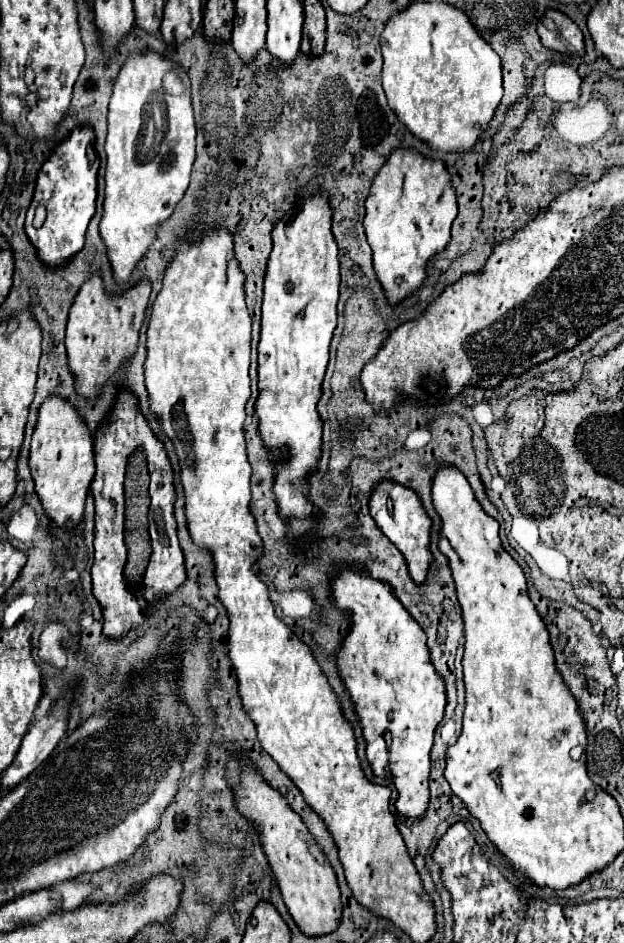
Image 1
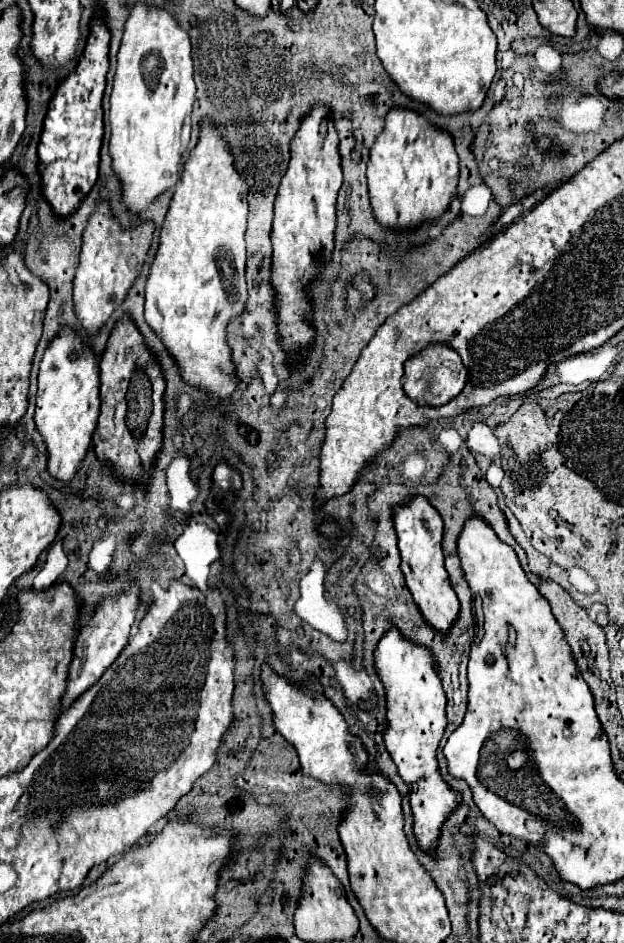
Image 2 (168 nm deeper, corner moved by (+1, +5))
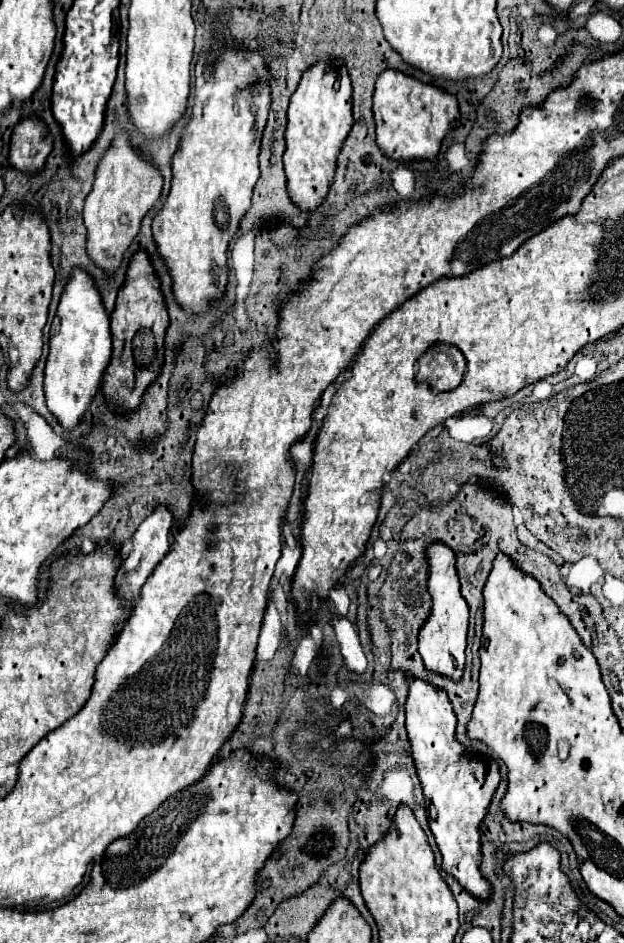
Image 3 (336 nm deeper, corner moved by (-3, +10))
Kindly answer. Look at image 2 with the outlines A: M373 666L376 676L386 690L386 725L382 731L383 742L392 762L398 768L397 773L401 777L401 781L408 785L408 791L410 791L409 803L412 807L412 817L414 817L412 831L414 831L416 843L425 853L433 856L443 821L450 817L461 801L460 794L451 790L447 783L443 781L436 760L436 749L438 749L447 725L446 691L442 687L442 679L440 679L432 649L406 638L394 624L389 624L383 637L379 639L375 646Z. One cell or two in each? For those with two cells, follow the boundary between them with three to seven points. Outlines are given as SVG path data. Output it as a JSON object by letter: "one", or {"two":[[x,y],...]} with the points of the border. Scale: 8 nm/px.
{"A":"one"}

